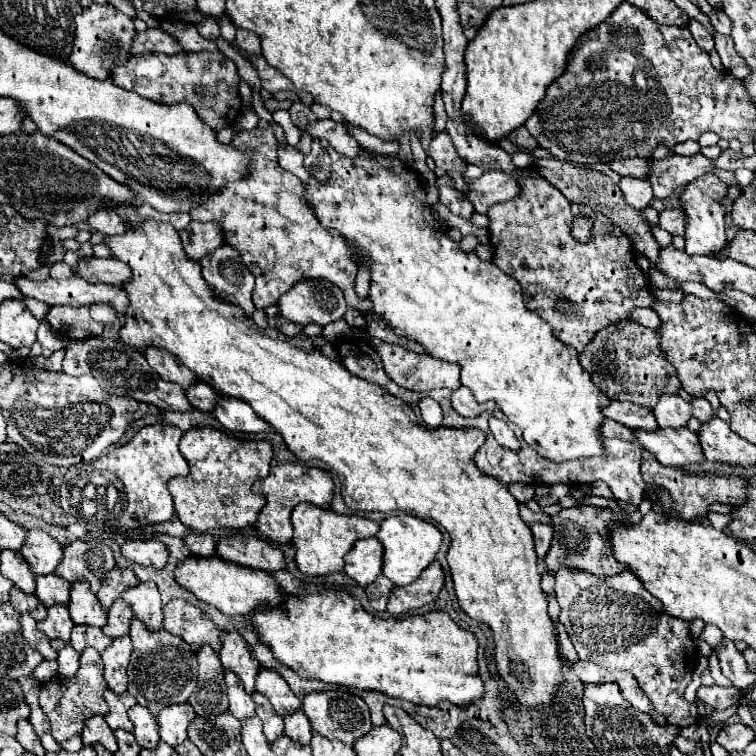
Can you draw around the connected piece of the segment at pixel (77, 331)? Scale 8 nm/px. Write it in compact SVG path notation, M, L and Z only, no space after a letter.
M50 306L44 320L52 326L54 332L70 338L70 340L84 340L90 336L100 336L104 324L94 322L86 306L72 308L72 306Z

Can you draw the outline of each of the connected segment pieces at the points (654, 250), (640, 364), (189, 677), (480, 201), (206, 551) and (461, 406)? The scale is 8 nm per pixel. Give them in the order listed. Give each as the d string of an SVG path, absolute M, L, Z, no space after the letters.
M556 158L534 160L530 164L530 168L534 168L544 180L548 180L552 186L556 186L568 200L578 202L578 204L586 204L586 206L590 206L590 208L606 214L616 226L620 226L620 230L624 230L624 234L628 234L628 238L634 244L636 252L642 252L652 262L656 262L660 246L656 244L656 240L654 240L654 236L650 232L650 226L644 220L644 214L640 210L632 208L630 204L626 204L622 190L618 188L618 184L612 182L610 176L606 176L606 174L602 174L598 170L592 170L592 168L580 168L580 166L572 166L568 162L560 162Z
M620 320L596 332L580 352L580 364L592 376L592 382L612 400L630 400L652 408L662 394L676 394L680 390L676 370L660 350L660 336L656 330L644 328L632 320Z
M132 618L130 622L130 638L134 650L128 664L128 692L136 698L136 702L146 706L154 716L172 704L188 702L188 696L196 688L198 670L196 654L190 646L166 630L148 630L138 618Z
M488 170L478 180L470 182L470 194L468 200L474 204L474 210L480 214L486 214L492 204L516 198L520 192L518 180L510 178L508 174L502 174L500 170Z
M188 534L186 538L186 546L194 556L212 556L216 554L216 540L210 534Z
M464 386L458 388L458 390L454 390L450 400L452 400L452 408L454 408L458 414L462 414L464 418L474 418L474 416L478 416L478 414L484 412L484 404L476 402L474 396L472 396L472 392L466 390Z

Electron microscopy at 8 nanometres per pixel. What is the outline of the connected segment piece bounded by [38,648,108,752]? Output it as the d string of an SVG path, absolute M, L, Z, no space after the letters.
M86 648L80 656L80 668L72 678L64 678L64 676L56 676L48 682L42 684L40 690L40 706L44 710L44 714L50 720L52 726L52 736L54 740L60 744L62 750L68 752L78 752L82 748L82 726L84 720L94 716L94 714L106 714L108 712L108 704L104 702L102 694L106 690L106 682L102 676L102 662L100 662L100 654L94 648Z

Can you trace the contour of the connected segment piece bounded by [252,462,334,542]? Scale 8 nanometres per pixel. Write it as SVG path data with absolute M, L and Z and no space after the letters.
M292 462L276 464L270 470L270 482L266 476L266 478L256 480L252 486L254 492L262 492L266 498L266 506L260 512L256 528L274 542L290 542L293 536L293 526L290 519L292 508L300 502L312 502L316 506L328 506L332 500L332 488L334 488L334 484L332 484L332 478L326 470L306 468L302 464L292 464Z

